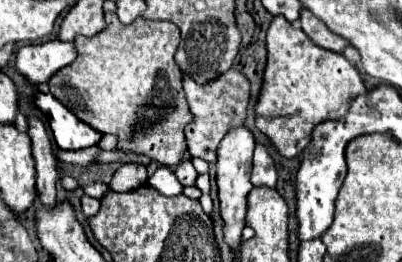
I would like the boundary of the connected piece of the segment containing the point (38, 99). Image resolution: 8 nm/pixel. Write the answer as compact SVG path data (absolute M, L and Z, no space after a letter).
M36 93L32 103L46 115L52 137L60 149L84 149L100 141L100 133L70 113L52 93Z

